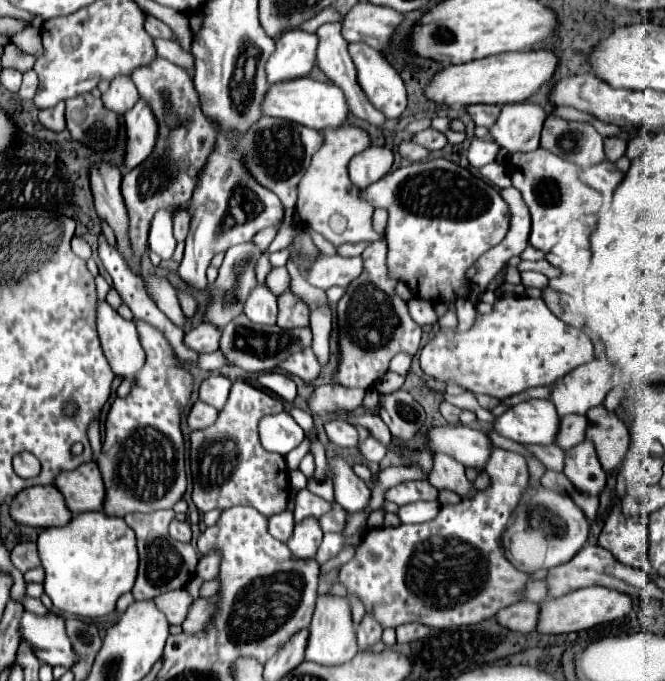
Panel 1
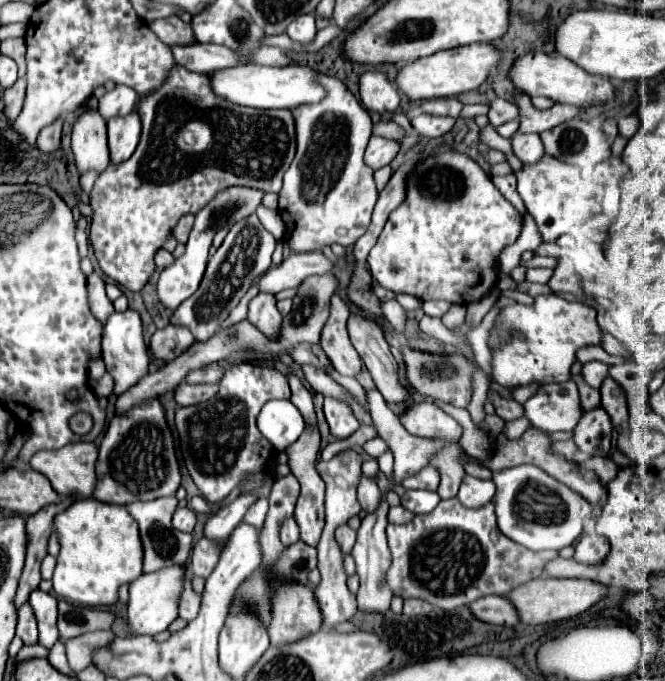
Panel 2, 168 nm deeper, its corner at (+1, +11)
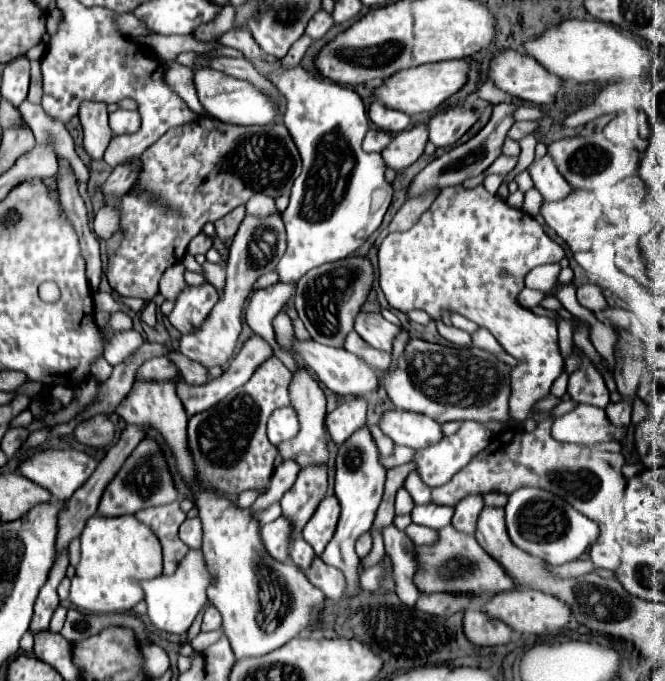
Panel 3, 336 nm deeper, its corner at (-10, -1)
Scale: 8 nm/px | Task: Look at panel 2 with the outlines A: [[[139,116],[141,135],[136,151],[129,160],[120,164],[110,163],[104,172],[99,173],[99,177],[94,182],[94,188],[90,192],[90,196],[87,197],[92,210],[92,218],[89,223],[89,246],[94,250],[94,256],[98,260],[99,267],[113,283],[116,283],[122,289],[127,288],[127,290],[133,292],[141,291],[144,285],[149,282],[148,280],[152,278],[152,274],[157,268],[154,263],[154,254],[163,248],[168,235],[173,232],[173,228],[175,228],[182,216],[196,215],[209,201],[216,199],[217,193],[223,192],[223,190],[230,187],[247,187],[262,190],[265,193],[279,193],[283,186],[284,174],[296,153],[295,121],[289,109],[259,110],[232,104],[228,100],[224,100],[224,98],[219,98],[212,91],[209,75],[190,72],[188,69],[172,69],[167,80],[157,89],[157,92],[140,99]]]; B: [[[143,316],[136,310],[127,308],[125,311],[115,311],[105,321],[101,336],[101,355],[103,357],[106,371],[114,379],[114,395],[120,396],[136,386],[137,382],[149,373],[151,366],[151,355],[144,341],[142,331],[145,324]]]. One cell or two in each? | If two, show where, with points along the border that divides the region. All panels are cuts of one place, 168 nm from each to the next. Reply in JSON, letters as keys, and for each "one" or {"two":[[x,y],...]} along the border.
{"A":"one","B":"one"}

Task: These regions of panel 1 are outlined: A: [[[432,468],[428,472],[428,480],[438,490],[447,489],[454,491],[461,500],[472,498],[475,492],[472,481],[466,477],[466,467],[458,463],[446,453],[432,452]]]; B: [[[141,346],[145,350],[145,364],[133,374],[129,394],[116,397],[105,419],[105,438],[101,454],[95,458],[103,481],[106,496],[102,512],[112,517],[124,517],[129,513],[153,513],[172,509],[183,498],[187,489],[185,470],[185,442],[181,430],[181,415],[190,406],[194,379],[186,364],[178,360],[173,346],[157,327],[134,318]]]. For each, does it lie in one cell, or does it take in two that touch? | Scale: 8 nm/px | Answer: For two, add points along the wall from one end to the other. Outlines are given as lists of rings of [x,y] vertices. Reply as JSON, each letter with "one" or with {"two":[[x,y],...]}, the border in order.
{"A":"one","B":"one"}

